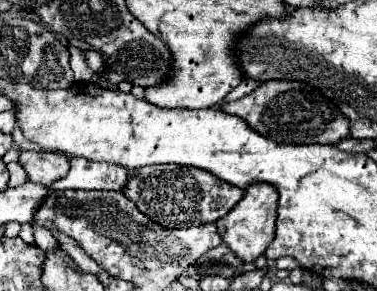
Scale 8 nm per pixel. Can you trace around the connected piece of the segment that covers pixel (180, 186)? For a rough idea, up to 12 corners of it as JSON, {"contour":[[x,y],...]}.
{"contour":[[202,169],[130,171],[124,193],[168,229],[214,223],[244,197]]}

